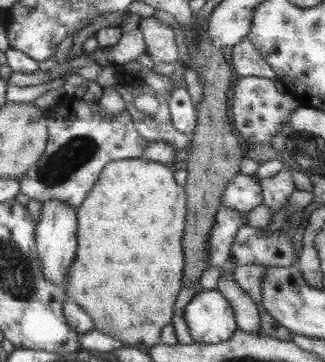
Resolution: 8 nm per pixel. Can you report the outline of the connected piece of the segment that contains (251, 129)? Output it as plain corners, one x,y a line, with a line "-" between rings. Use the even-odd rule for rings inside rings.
258,76
240,77
233,89
233,96
232,114
235,128
249,146
257,143
269,145
272,138
286,125
286,120
290,119
290,112
301,105
297,96
287,91
279,92
274,80

